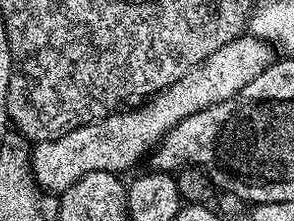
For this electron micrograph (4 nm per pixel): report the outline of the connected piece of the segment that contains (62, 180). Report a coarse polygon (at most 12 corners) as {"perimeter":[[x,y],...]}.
{"perimeter":[[237,37],[139,109],[37,142],[30,170],[60,195],[125,174],[176,123],[232,99],[275,50]]}

